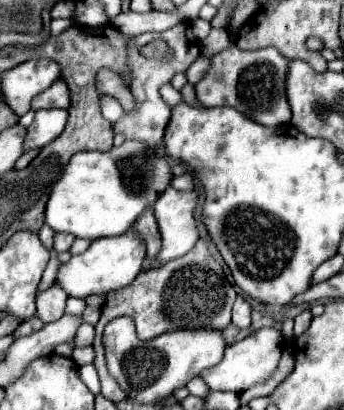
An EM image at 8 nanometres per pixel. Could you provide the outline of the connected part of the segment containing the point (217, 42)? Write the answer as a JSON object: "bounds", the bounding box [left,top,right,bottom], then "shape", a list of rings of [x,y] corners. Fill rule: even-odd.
{"bounds":[202,28,232,56],"shape":[[[212,28],[206,39],[202,41],[202,52],[213,56],[232,44],[226,29]]]}

